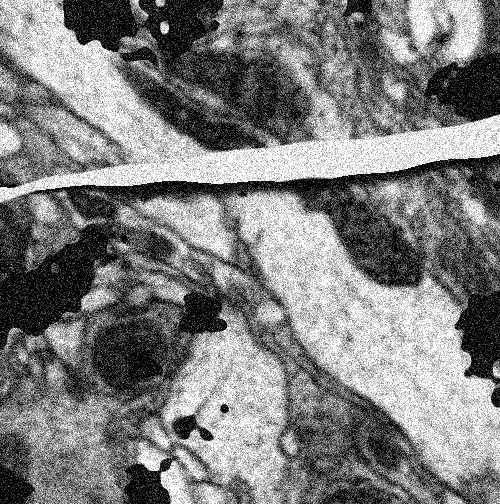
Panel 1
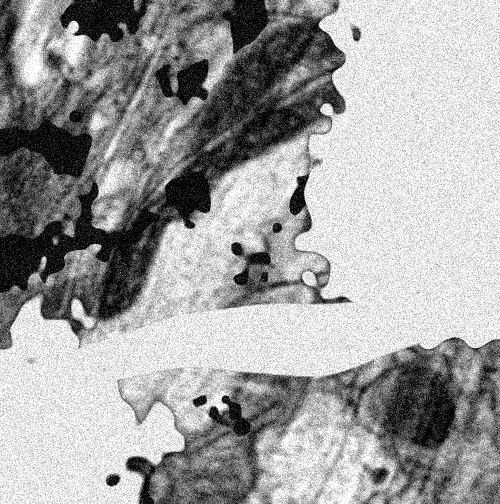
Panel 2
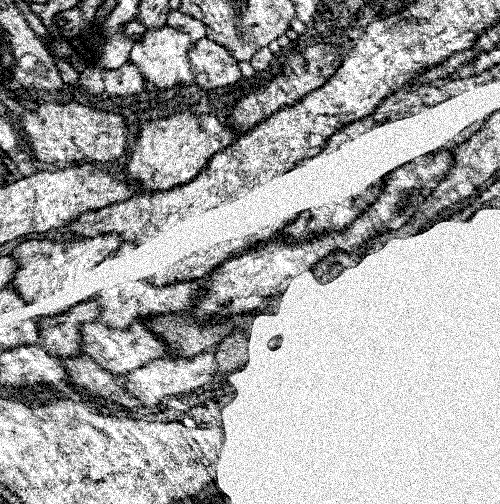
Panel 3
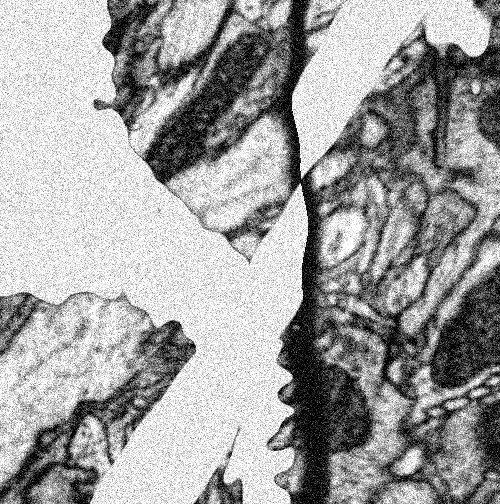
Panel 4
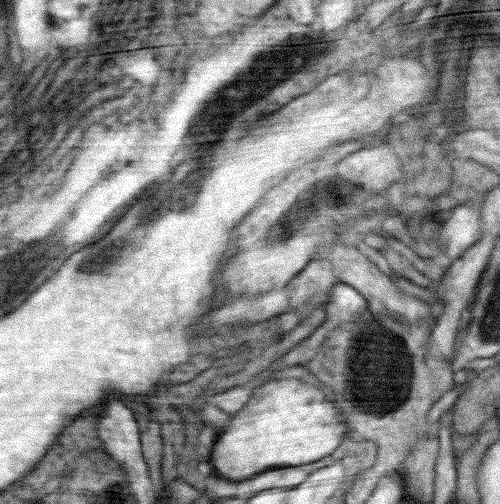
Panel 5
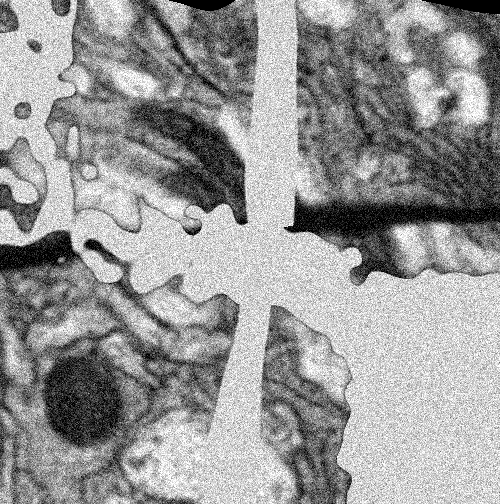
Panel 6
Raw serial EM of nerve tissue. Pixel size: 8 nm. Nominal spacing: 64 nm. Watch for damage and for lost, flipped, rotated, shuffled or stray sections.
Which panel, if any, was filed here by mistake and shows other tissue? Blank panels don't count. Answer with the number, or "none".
3

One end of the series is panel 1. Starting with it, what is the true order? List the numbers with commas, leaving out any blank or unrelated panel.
1, 2, 6, 5, 4

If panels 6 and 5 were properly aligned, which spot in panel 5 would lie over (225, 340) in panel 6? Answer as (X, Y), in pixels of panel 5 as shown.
(239, 305)

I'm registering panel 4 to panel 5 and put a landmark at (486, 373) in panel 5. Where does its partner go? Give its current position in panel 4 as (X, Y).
(461, 414)

